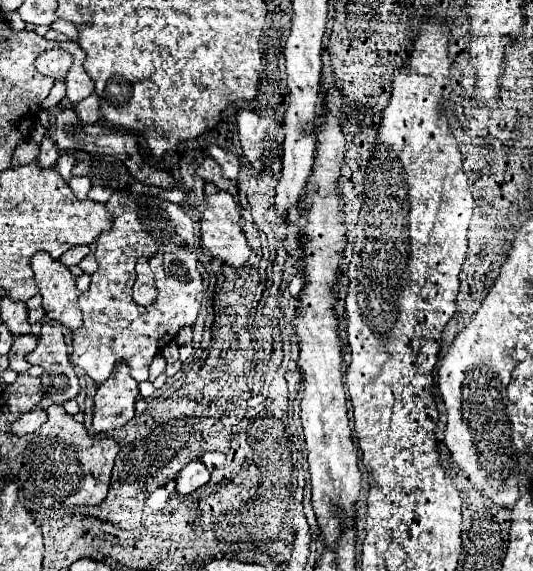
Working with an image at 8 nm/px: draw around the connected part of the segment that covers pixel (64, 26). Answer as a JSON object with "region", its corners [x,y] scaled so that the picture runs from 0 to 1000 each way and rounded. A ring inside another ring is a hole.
{"region":[[[111,33],[107,40],[99,40],[96,44],[96,51],[103,51],[103,54],[111,54],[111,58],[122,58],[129,68],[137,68],[137,72],[144,72],[148,68],[148,54],[129,40],[129,37],[118,37],[118,33]]]}

